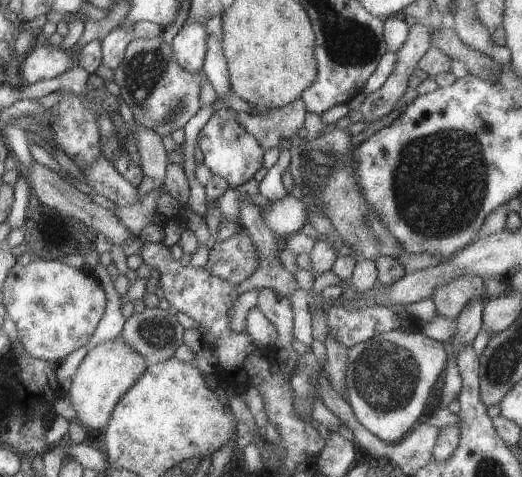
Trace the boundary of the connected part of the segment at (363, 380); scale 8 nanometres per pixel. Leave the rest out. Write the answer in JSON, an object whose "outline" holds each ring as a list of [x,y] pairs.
{"outline":[[[421,330],[388,331],[358,343],[348,349],[346,375],[346,400],[350,403],[358,422],[372,434],[387,443],[402,442],[406,434],[416,428],[422,420],[432,389],[438,378],[444,377],[448,354],[444,343],[430,339]]]}

